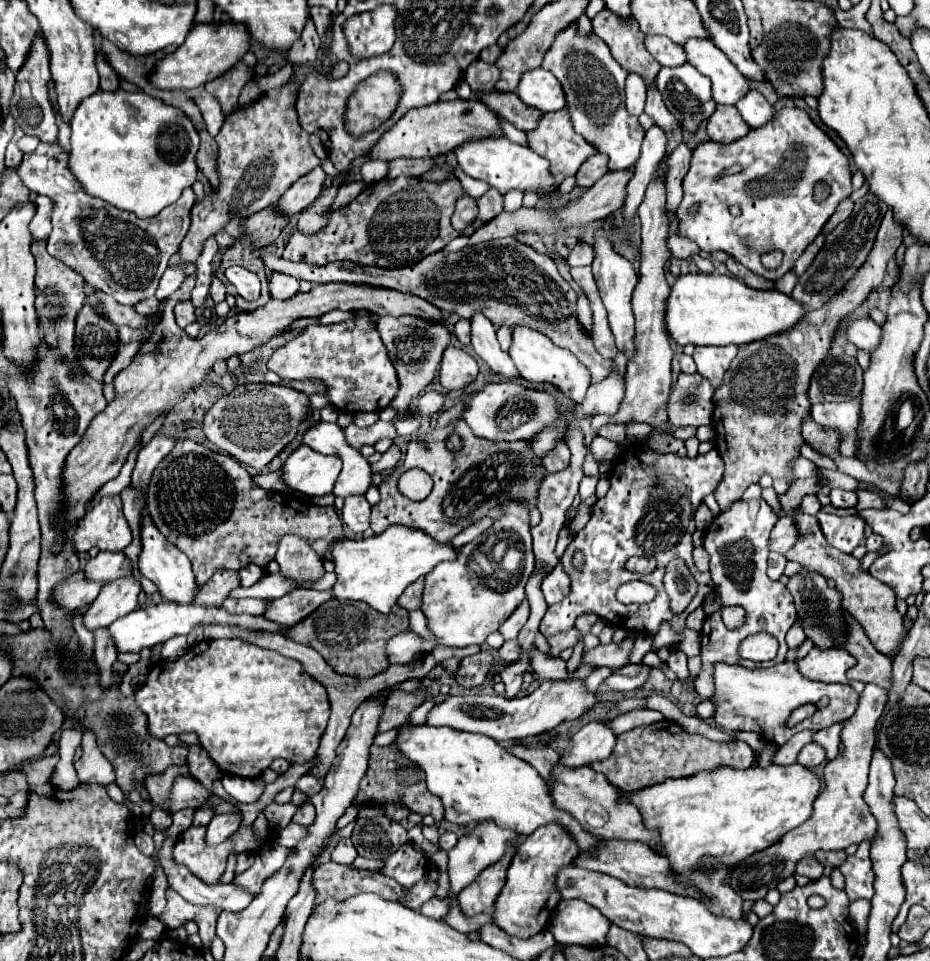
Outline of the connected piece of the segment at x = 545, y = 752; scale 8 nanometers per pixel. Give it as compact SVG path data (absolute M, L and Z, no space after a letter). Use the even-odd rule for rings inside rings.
M510 746L507 751L531 764L545 781L551 779L552 767L560 758L559 754L549 746L536 749Z

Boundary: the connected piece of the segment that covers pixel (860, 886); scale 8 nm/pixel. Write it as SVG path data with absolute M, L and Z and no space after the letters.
M861 842L857 854L847 856L847 860L839 866L845 876L845 892L851 902L859 898L873 896L873 870L869 858L869 842Z

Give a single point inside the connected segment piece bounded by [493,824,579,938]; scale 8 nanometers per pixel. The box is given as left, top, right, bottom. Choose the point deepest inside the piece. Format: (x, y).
(523, 909)

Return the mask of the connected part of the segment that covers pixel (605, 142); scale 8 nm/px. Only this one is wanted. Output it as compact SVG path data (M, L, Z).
M569 26L555 38L541 66L553 72L561 82L567 96L573 128L599 152L609 156L609 170L631 168L641 152L645 130L641 128L637 116L629 116L625 110L627 72L613 60L607 44L593 34L581 38L577 26Z

